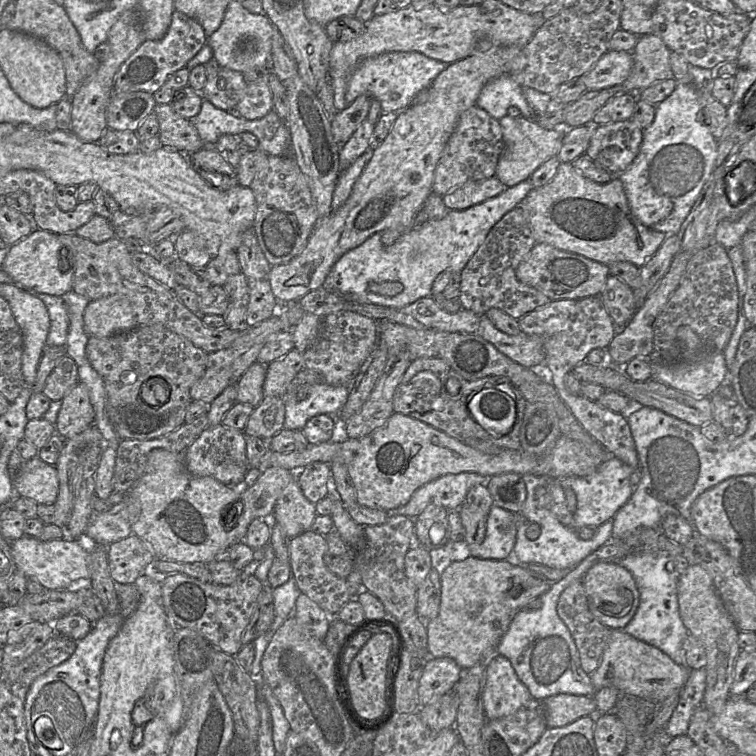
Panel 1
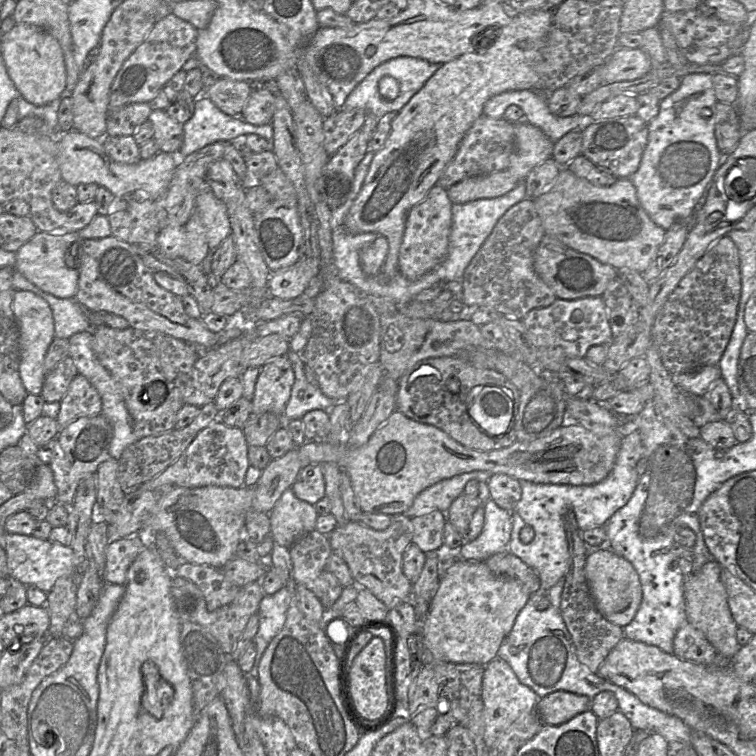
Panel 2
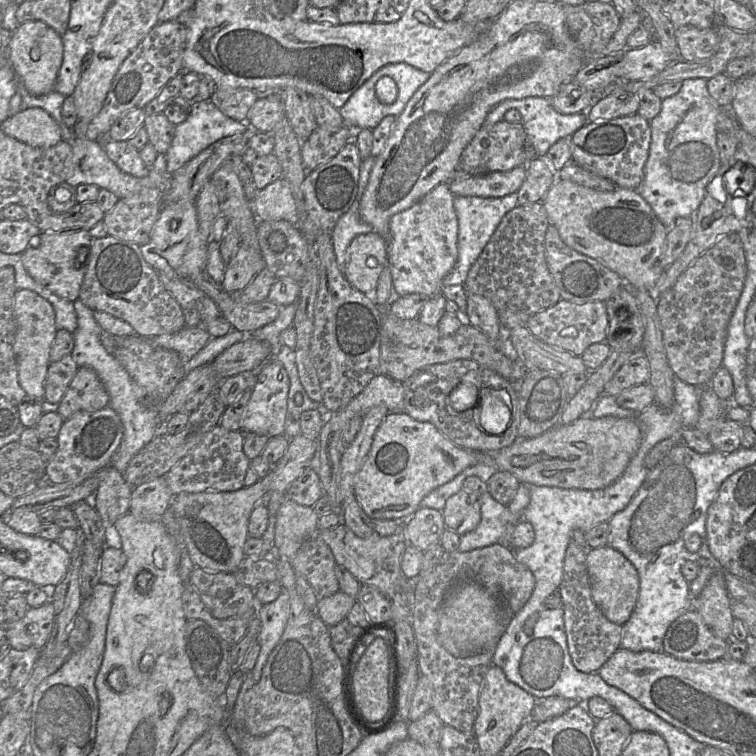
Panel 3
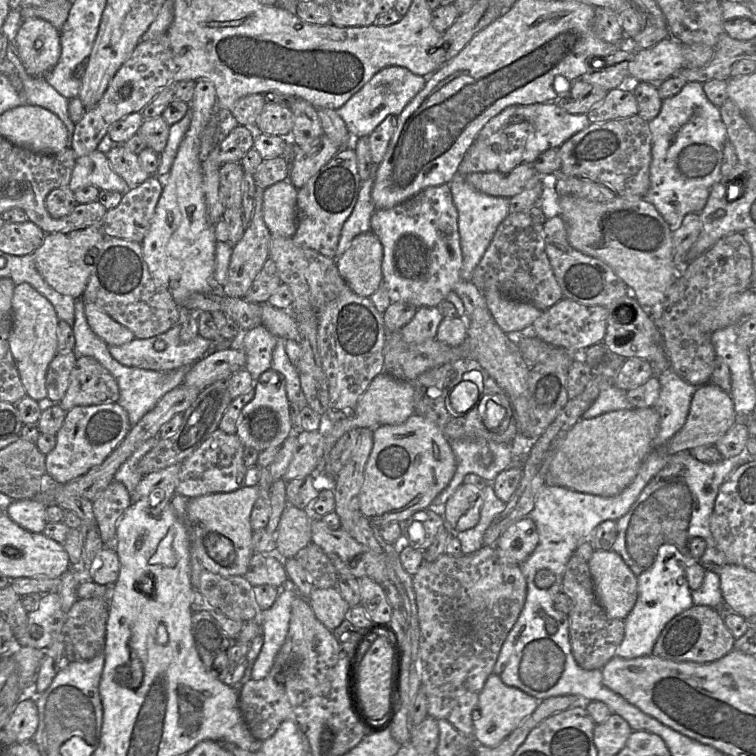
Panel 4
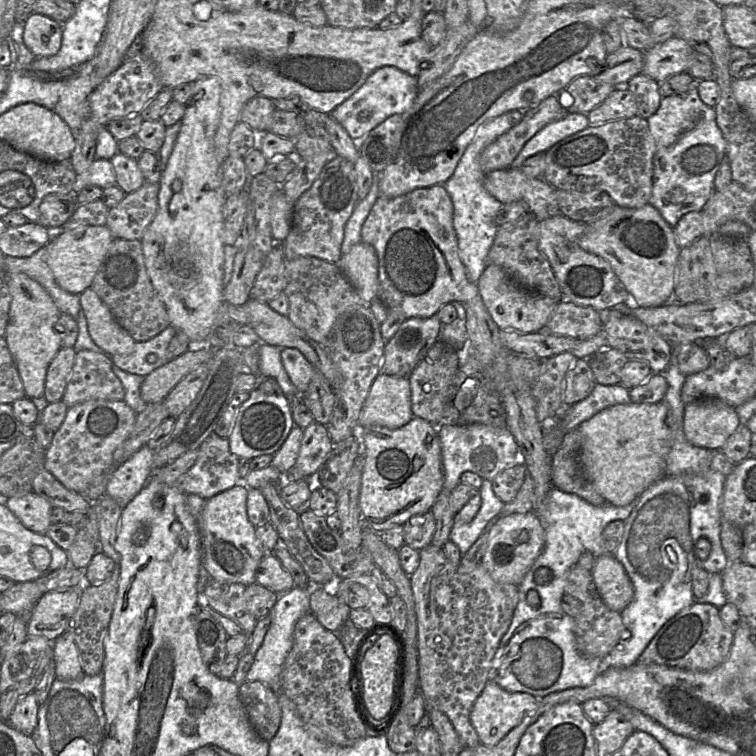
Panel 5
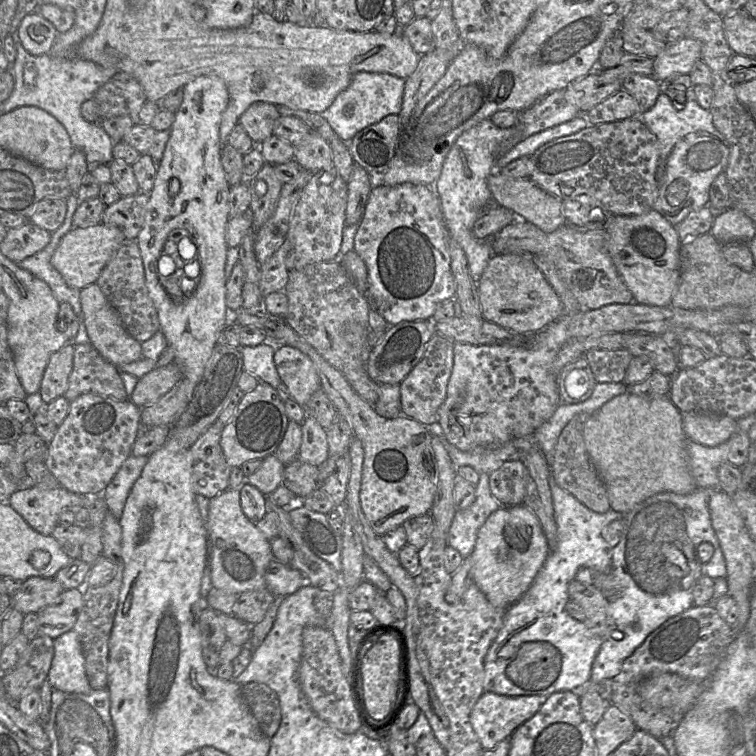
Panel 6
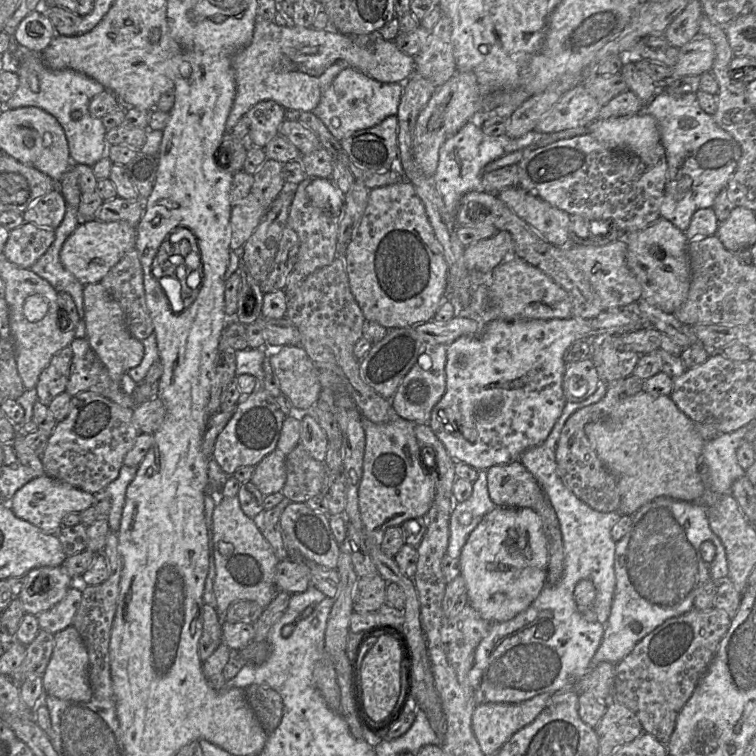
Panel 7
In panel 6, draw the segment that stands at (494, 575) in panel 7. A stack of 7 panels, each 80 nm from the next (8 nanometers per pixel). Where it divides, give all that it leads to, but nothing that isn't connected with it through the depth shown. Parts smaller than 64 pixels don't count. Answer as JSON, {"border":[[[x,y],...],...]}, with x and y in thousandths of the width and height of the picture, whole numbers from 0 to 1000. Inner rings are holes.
{"border":[[[694,668],[663,669],[632,702],[622,734],[626,771],[652,802],[671,806],[698,782],[728,730],[716,692],[701,672]]]}

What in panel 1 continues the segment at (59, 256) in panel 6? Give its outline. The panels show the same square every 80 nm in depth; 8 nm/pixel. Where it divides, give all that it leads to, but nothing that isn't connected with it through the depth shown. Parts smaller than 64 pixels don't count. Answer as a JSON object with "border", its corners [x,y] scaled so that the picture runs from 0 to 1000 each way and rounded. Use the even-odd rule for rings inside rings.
{"border":[[[45,303],[40,311],[11,328],[3,349],[4,358],[25,381],[81,393],[97,382],[98,366],[95,352],[91,352],[90,358],[78,352],[77,333],[82,327],[78,310]]]}

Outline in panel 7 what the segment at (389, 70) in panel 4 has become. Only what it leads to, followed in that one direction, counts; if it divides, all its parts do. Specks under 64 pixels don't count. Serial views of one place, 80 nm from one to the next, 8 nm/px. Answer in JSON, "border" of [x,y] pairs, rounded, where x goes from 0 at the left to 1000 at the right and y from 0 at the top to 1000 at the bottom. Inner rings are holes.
{"border":[[[456,90],[427,122],[413,149],[452,187],[470,173],[497,167],[513,153],[525,152],[533,120],[533,110],[505,110],[474,93]]]}

